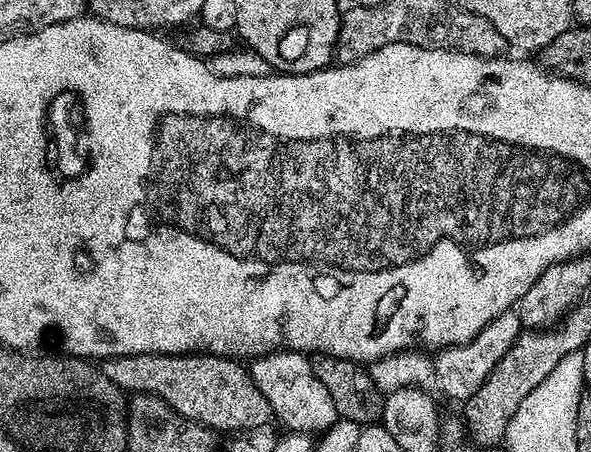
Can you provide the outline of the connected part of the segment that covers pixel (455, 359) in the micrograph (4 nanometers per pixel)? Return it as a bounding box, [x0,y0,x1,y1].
[433,309,523,401]

